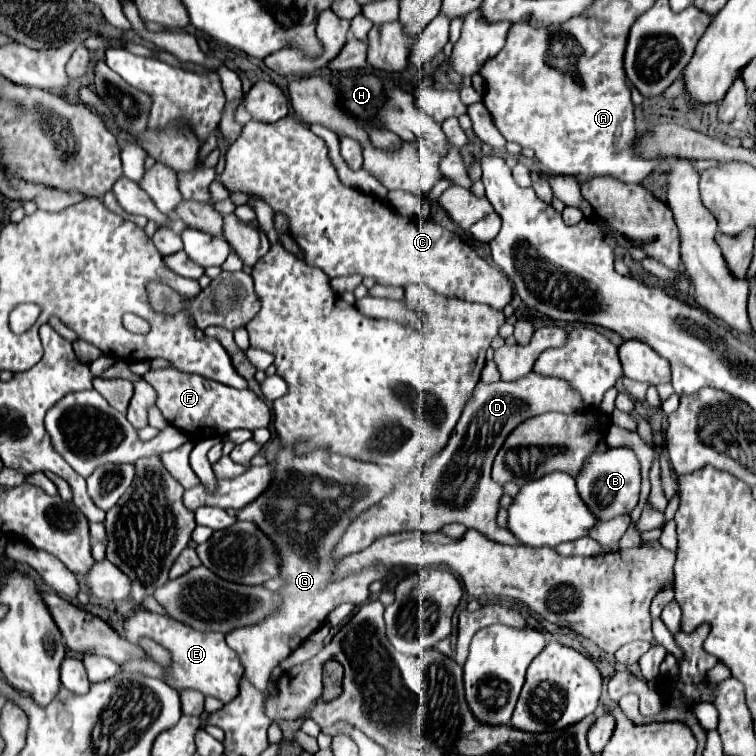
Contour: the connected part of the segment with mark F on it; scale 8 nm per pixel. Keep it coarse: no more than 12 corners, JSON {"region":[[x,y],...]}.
{"region":[[174,366],[150,370],[156,406],[192,442],[266,428],[268,404]]}

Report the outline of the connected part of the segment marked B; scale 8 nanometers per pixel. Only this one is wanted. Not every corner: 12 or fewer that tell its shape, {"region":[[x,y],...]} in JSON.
{"region":[[626,446],[594,454],[576,478],[598,520],[630,514],[640,464]]}

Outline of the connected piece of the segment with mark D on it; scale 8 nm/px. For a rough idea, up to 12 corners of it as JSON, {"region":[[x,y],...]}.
{"region":[[530,372],[472,392],[446,448],[358,516],[338,556],[404,530],[464,524],[500,544],[508,434],[580,412],[566,380]]}

